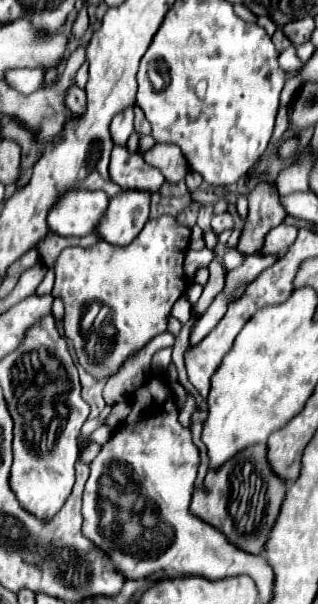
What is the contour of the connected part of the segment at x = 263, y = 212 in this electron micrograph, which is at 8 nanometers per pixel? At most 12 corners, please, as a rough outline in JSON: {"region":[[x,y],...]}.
{"region":[[277,184],[249,192],[249,214],[237,250],[255,254],[277,218]]}

